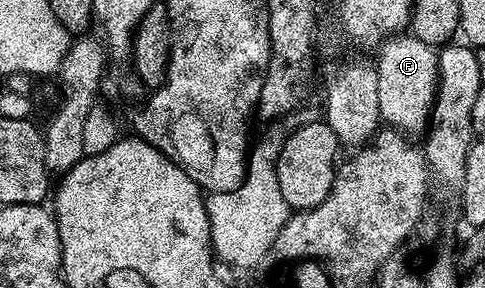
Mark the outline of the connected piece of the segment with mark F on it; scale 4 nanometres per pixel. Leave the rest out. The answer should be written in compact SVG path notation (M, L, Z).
M389 36L380 43L381 55L375 61L379 84L381 122L406 135L420 135L426 129L433 95L437 88L437 55L434 47L412 36Z

